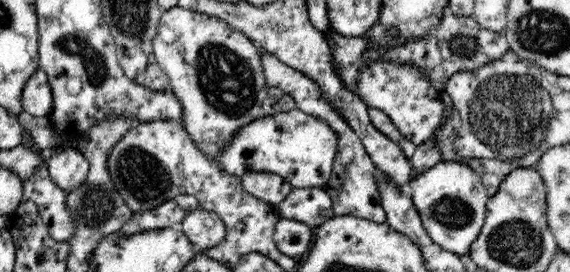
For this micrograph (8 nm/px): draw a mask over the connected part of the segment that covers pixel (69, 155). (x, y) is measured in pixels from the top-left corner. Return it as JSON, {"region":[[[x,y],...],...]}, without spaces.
{"region":[[[73,145],[69,148],[58,149],[58,146],[49,153],[49,177],[65,192],[73,193],[79,189],[87,179],[90,163],[84,154]]]}

